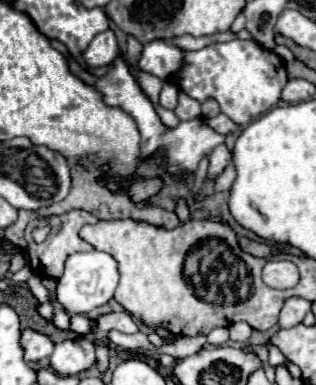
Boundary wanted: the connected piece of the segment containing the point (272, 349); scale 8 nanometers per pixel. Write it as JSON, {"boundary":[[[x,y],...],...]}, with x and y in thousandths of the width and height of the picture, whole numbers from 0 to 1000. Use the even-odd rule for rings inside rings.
{"boundary":[[[845,886],[839,901],[845,901],[845,912],[851,912],[851,943],[858,943],[858,948],[908,948],[902,922],[896,922],[870,896],[858,896],[858,891]]]}

